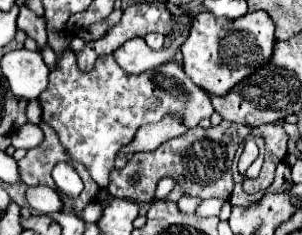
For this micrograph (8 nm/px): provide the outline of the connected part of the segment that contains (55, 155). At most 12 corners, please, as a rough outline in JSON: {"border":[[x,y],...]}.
{"border":[[40,122],[44,142],[18,162],[22,182],[58,190],[52,168],[68,162],[54,130]]}

